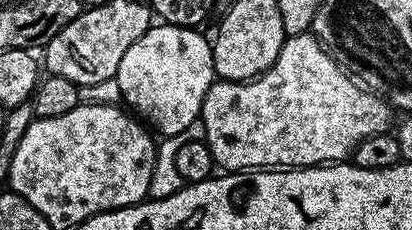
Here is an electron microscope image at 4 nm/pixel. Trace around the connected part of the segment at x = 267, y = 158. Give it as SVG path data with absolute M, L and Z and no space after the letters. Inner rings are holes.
M304 32L298 36L286 36L285 44L279 50L279 58L275 58L275 62L268 68L266 72L262 72L256 80L247 80L238 82L236 80L218 79L207 90L207 98L203 98L203 106L199 117L200 123L205 125L205 135L203 137L206 144L209 145L211 154L213 155L214 165L221 164L226 173L230 172L247 172L250 170L284 170L287 168L315 168L318 166L328 166L334 162L345 162L352 157L354 150L359 146L359 142L363 142L372 136L378 136L384 132L389 132L394 127L395 119L394 109L388 100L377 95L376 92L369 91L368 88L362 86L354 77L350 76L328 52L325 47L320 44L317 37Z

